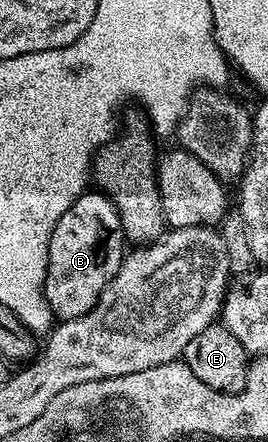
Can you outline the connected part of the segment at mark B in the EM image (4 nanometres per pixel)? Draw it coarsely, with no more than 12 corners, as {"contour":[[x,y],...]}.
{"contour":[[81,194],[50,236],[44,295],[86,316],[118,272],[118,208]]}

